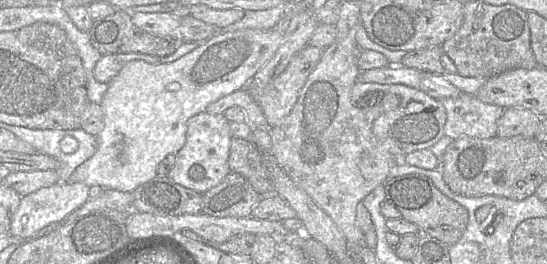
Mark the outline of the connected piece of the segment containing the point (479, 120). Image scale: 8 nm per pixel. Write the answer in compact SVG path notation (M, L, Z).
M464 92L456 97L438 100L441 101L447 113L444 134L452 140L457 140L460 137L488 139L497 136L498 120L504 111L501 106L484 103L475 95Z

